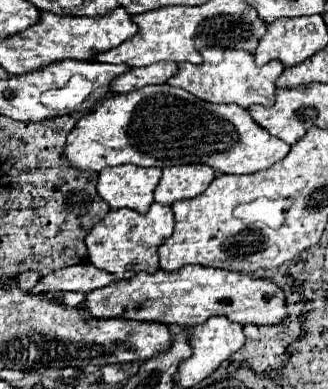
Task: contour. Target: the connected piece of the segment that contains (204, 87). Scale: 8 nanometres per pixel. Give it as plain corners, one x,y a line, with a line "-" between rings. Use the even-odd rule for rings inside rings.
208,47
208,49
202,49
200,53
202,53
204,61
200,65
178,63
178,73
168,79
168,85
182,87
202,101
236,103
244,109
248,109
254,103
270,107
276,101
274,99
274,91
276,91
274,81
278,79
278,75
284,69
284,65
280,65
280,61
270,61
268,65
258,67
254,63
254,55
248,51
240,51
240,49

